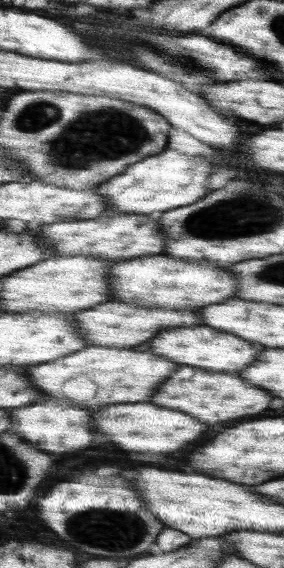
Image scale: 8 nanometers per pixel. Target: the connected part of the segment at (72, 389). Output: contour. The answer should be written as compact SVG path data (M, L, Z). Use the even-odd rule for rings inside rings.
M86 347L68 359L58 359L52 363L32 367L28 379L36 379L50 397L72 399L78 407L102 407L112 403L136 403L150 401L156 393L154 389L166 381L166 375L172 375L178 369L178 363L152 351L124 349L124 347Z

